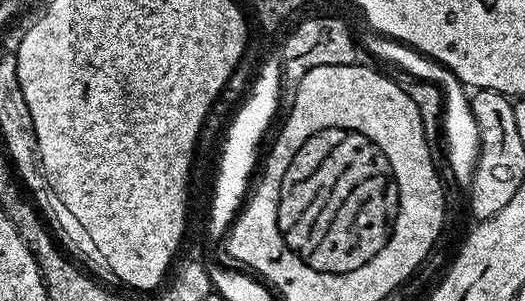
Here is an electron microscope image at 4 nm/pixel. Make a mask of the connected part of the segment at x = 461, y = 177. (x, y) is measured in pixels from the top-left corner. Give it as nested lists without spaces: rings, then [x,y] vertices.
[[[368,31],[364,37],[361,36],[361,44],[368,52],[380,59],[386,59],[398,66],[401,72],[414,75],[420,81],[428,81],[440,86],[444,94],[444,131],[443,140],[446,139],[448,147],[448,163],[455,181],[464,189],[469,188],[476,172],[477,156],[480,154],[480,135],[478,133],[477,121],[474,119],[469,94],[459,79],[440,62],[425,57],[423,53],[403,42],[393,41],[375,31]]]

